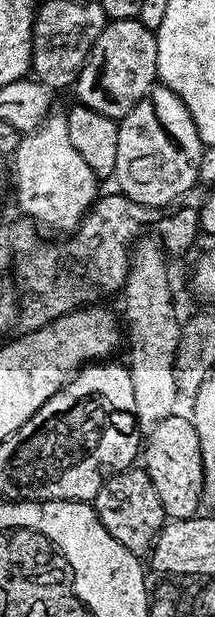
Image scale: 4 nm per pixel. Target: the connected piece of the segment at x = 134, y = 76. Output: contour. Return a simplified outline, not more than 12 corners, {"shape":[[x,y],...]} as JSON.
{"shape":[[106,22],[76,102],[125,119],[158,82],[157,36]]}

